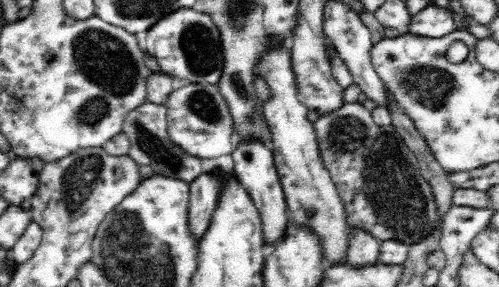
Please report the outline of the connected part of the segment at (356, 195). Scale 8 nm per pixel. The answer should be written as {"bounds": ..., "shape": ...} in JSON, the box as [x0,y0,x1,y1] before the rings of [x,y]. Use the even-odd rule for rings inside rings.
{"bounds":[313,101,437,246],"shape":[[[358,101],[344,103],[327,114],[320,117],[313,127],[317,132],[323,165],[339,189],[344,208],[348,212],[348,224],[368,232],[380,241],[394,238],[406,242],[409,246],[426,237],[437,222],[437,207],[428,182],[421,176],[415,153],[404,143],[398,131],[392,125],[376,125],[372,110],[368,110]]]}

